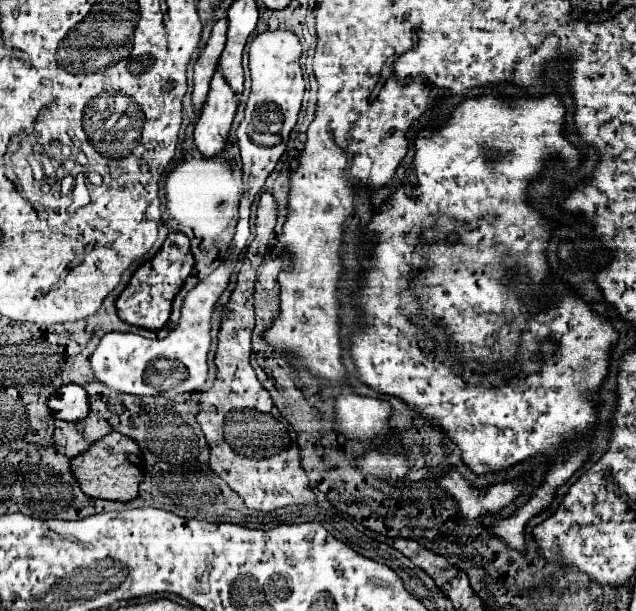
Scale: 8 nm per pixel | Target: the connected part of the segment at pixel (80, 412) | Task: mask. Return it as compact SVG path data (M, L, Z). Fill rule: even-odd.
M76 384L62 386L60 392L54 398L50 398L48 406L54 418L66 420L66 422L80 422L80 420L86 420L90 414L88 394L84 388Z

